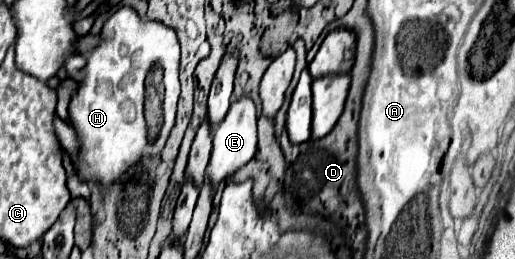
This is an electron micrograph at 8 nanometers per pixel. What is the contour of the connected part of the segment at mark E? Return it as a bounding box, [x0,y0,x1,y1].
[206,96,256,186]

